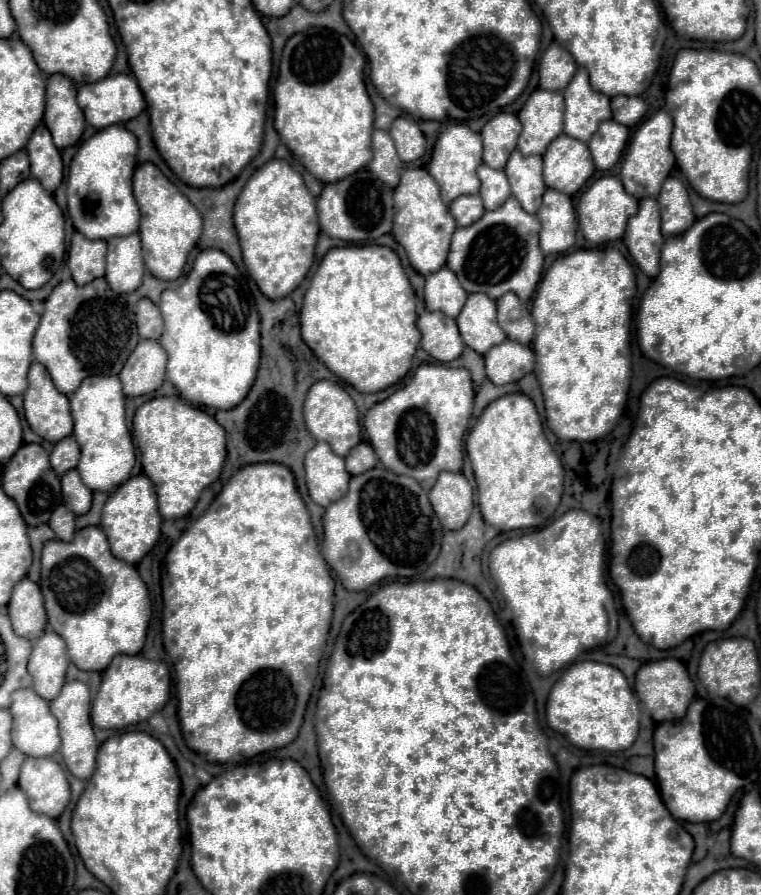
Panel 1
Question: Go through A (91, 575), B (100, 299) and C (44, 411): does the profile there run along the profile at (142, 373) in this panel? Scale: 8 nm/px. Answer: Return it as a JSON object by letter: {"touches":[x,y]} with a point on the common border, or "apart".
{"A":"apart","B":{"touches":[128,356]},"C":"apart"}

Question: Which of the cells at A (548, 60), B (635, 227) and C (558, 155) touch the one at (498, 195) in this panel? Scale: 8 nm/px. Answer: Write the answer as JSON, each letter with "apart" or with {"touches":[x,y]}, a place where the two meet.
{"A":"apart","B":"apart","C":"apart"}

